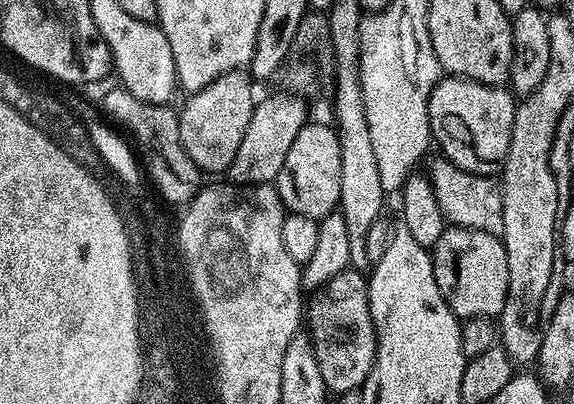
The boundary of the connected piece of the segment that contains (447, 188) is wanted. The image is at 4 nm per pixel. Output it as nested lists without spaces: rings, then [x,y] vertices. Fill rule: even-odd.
[[[437,155],[430,163],[427,176],[435,191],[435,199],[439,199],[439,211],[443,211],[450,226],[504,234],[503,195],[500,184],[492,176],[463,171],[455,163],[448,161],[444,155]]]

